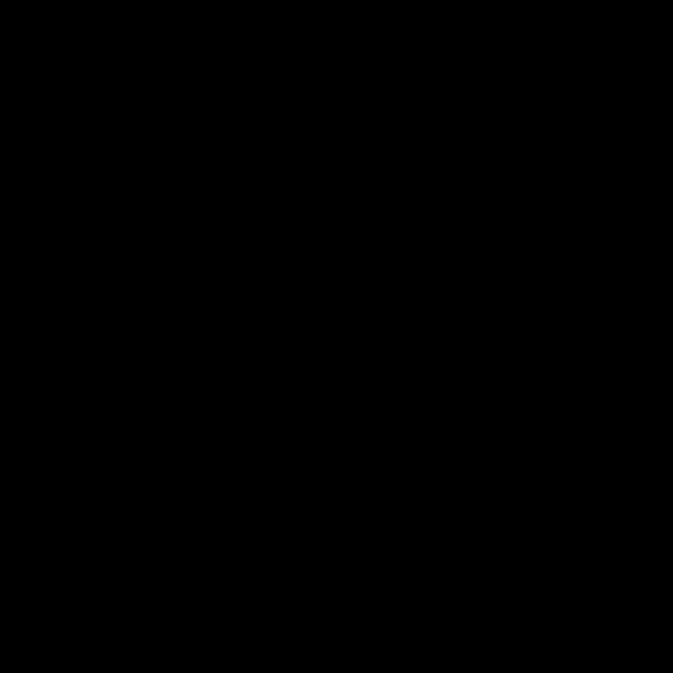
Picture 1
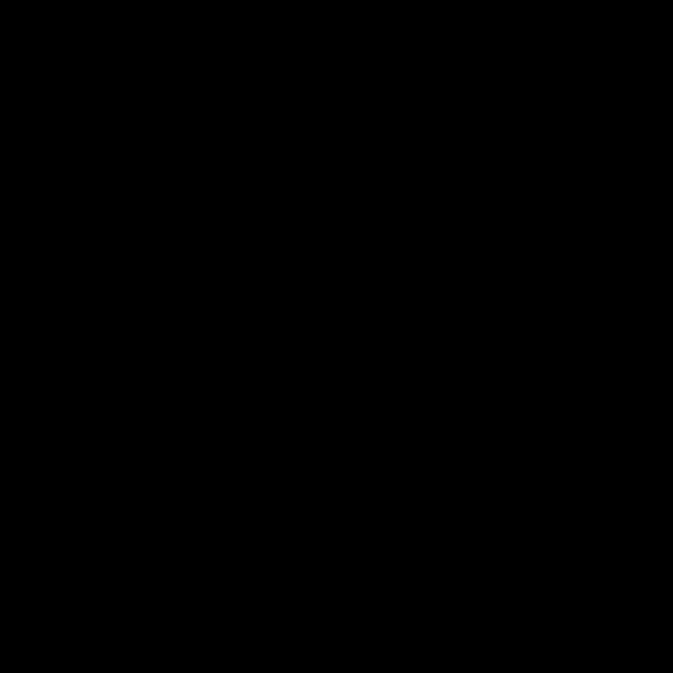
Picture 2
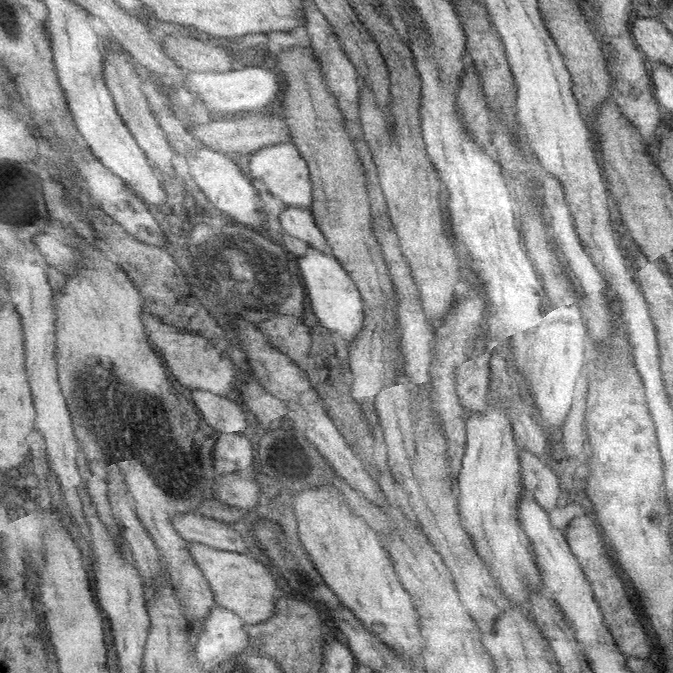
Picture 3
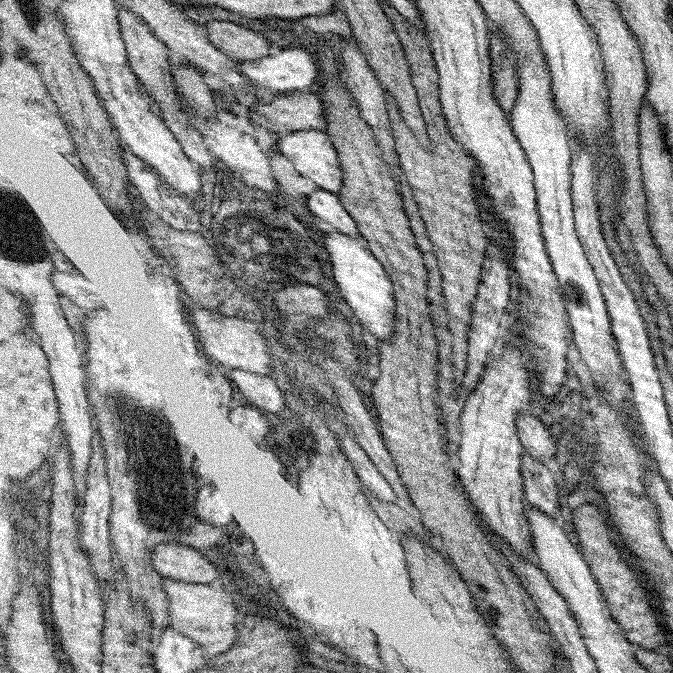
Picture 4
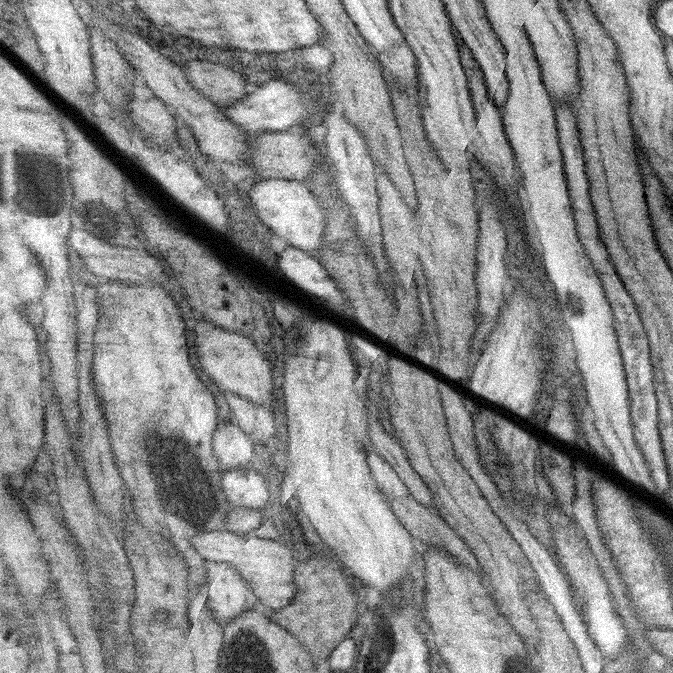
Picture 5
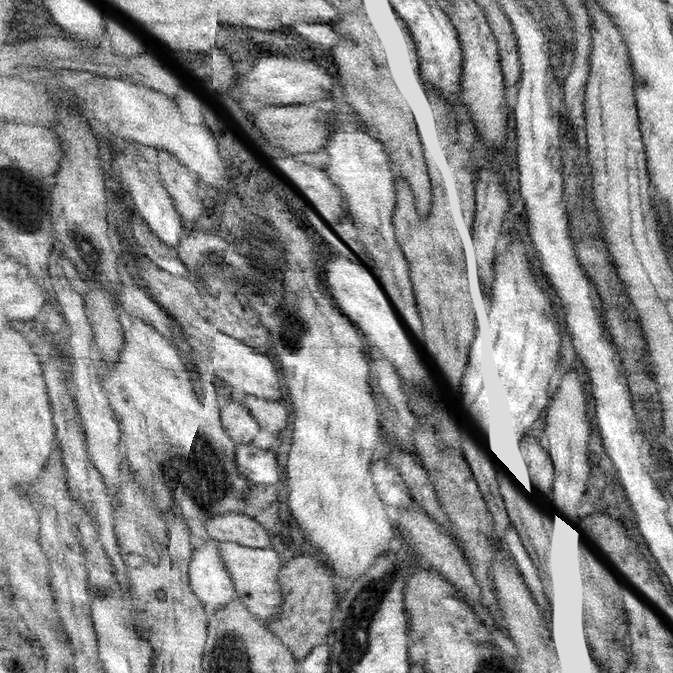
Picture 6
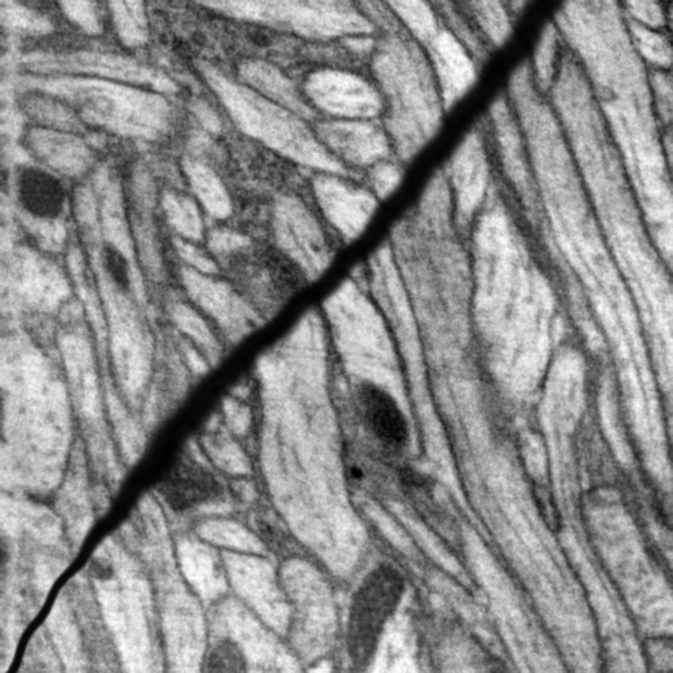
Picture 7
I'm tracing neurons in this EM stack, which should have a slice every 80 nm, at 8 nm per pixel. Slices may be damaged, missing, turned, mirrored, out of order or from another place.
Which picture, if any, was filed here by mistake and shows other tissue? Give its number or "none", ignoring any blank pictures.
none

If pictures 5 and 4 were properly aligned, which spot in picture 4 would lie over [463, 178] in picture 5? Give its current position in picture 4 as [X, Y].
[472, 173]

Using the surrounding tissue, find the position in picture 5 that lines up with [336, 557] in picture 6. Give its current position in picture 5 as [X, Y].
[359, 554]

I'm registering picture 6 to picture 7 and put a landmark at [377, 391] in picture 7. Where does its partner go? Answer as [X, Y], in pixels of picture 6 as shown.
[420, 376]

